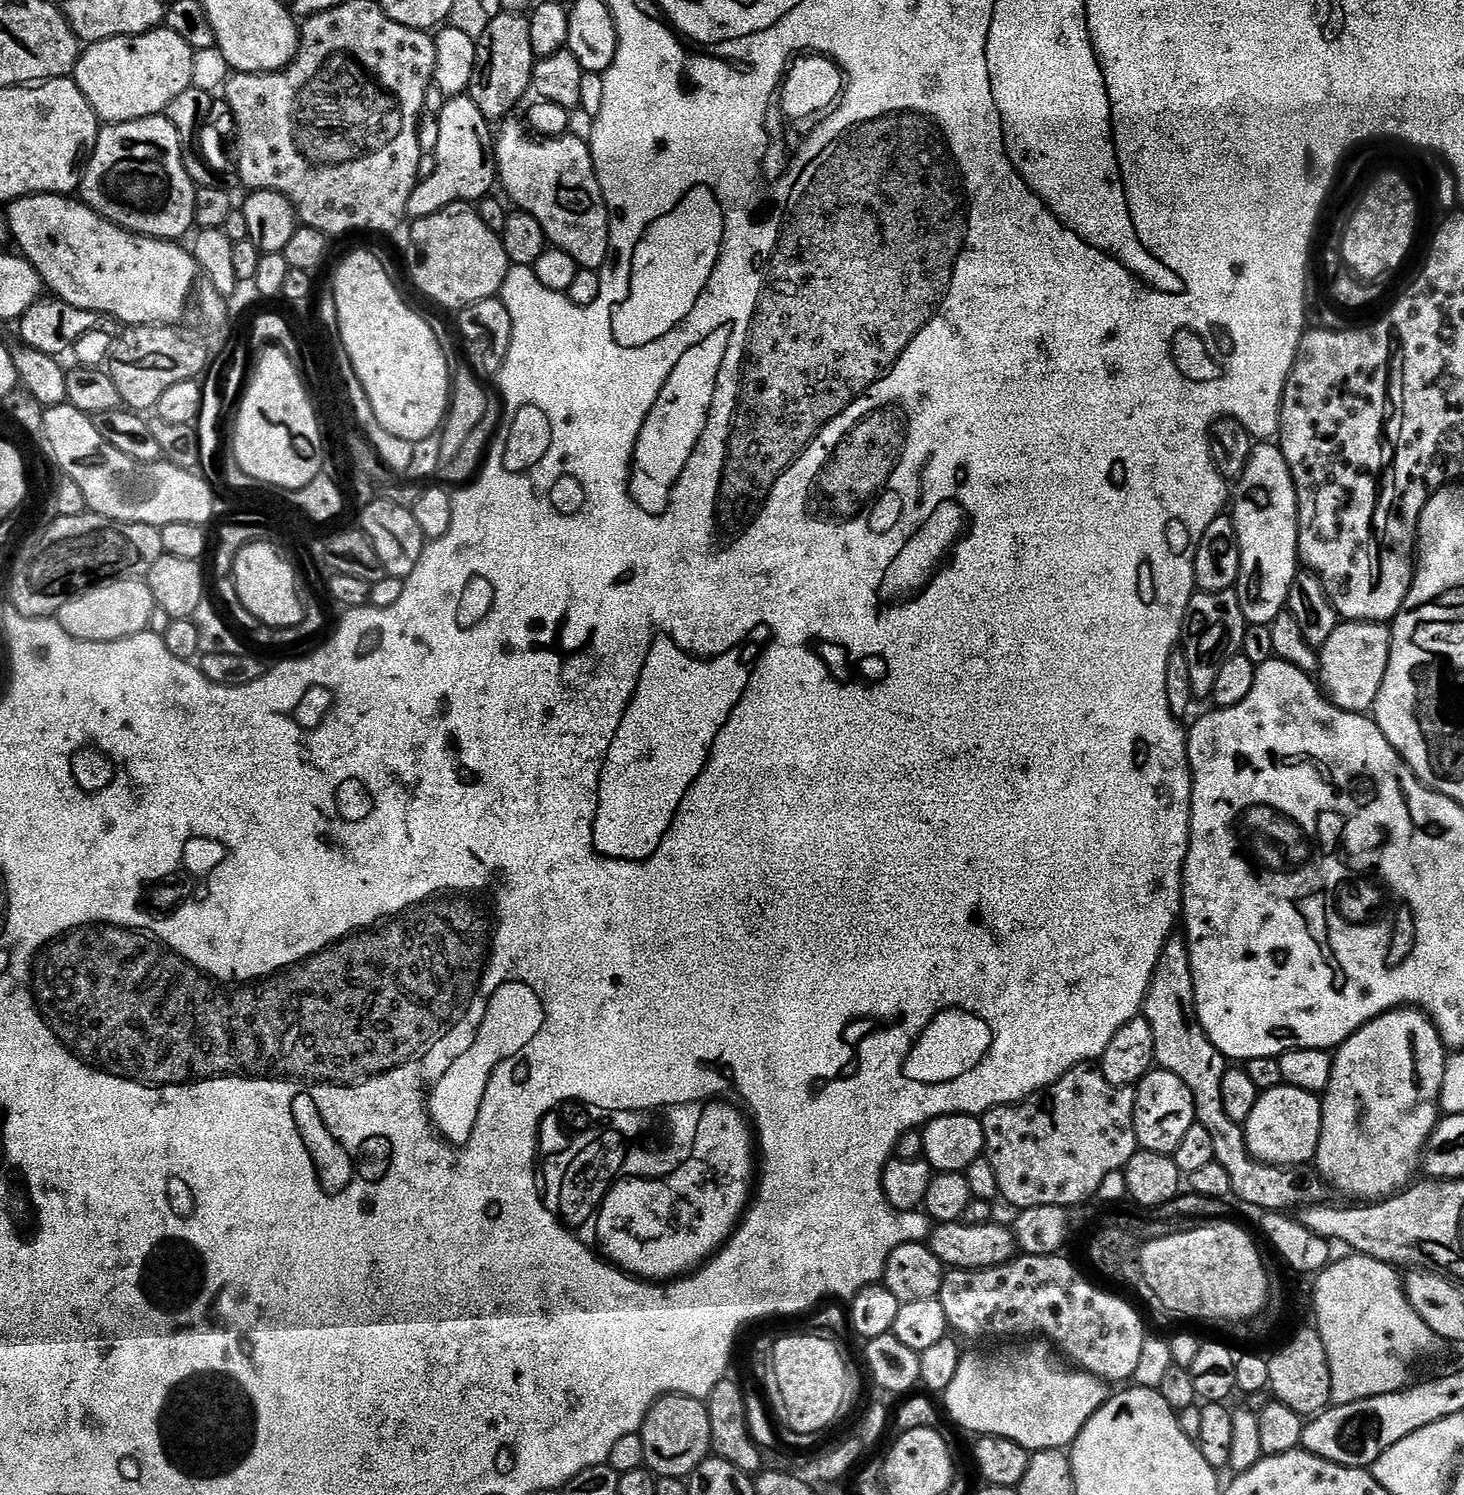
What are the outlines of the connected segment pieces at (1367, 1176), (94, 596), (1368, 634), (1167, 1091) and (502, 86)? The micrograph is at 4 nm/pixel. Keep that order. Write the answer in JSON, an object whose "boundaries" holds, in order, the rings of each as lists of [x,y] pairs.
{"boundaries":[[[[1401,1006],[1376,1016],[1335,1049],[1328,1089],[1322,1093],[1322,1134],[1314,1161],[1316,1171],[1333,1189],[1376,1202],[1399,1193],[1412,1180],[1424,1143],[1441,1115],[1440,1091],[1448,1057],[1439,1028],[1427,1012],[1416,1006]]],[[[144,578],[101,580],[91,588],[69,595],[64,602],[65,604],[61,608],[59,605],[58,608],[58,623],[62,630],[66,630],[66,634],[86,642],[114,642],[149,631],[148,623],[156,607],[154,594]]],[[[1349,620],[1337,623],[1334,634],[1319,645],[1318,680],[1328,699],[1337,708],[1357,714],[1368,714],[1375,709],[1378,690],[1382,690],[1386,666],[1390,662],[1391,641],[1392,633],[1387,623]]],[[[1153,1070],[1140,1079],[1135,1089],[1134,1130],[1137,1145],[1145,1152],[1157,1152],[1163,1156],[1175,1153],[1178,1142],[1182,1142],[1186,1135],[1186,1130],[1197,1123],[1194,1098],[1186,1082],[1182,1082],[1178,1074]]],[[[501,10],[498,15],[491,17],[487,21],[488,25],[484,28],[484,33],[478,36],[476,40],[476,61],[474,62],[474,78],[470,78],[470,86],[468,87],[467,95],[472,97],[472,101],[478,106],[478,110],[482,110],[482,114],[487,116],[489,121],[500,122],[505,118],[511,117],[512,112],[516,108],[516,103],[523,98],[524,95],[529,95],[532,86],[532,67],[537,62],[538,57],[534,54],[534,50],[530,46],[530,22],[528,21],[528,16],[524,12],[506,12]]]]}

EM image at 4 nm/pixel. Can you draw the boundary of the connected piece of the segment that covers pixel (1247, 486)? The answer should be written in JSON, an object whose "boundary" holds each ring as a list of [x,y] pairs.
{"boundary":[[[1260,442],[1253,447],[1246,470],[1235,485],[1230,515],[1234,530],[1238,530],[1242,554],[1234,589],[1240,599],[1240,609],[1248,624],[1271,626],[1288,607],[1290,586],[1301,563],[1300,507],[1296,487],[1290,466],[1275,443]]]}

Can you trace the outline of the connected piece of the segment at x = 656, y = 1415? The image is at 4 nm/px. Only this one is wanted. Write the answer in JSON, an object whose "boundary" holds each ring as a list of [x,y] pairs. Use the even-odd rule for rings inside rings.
{"boundary":[[[689,1396],[660,1397],[644,1418],[639,1436],[642,1438],[645,1465],[657,1477],[675,1476],[687,1478],[691,1476],[703,1460],[709,1459],[712,1452],[712,1435],[710,1434],[710,1418],[708,1406],[704,1400],[695,1400]]]}

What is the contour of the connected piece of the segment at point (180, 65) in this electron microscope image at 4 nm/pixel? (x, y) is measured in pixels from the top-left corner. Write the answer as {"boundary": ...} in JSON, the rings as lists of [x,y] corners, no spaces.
{"boundary":[[[166,26],[137,36],[106,38],[97,44],[87,45],[81,51],[74,79],[82,90],[82,94],[90,102],[97,117],[105,125],[125,124],[167,113],[170,102],[174,102],[174,98],[178,98],[178,94],[182,94],[182,90],[192,87],[192,79],[194,78],[192,53],[192,48],[186,46],[185,40],[178,38],[178,34],[174,34]]]}

